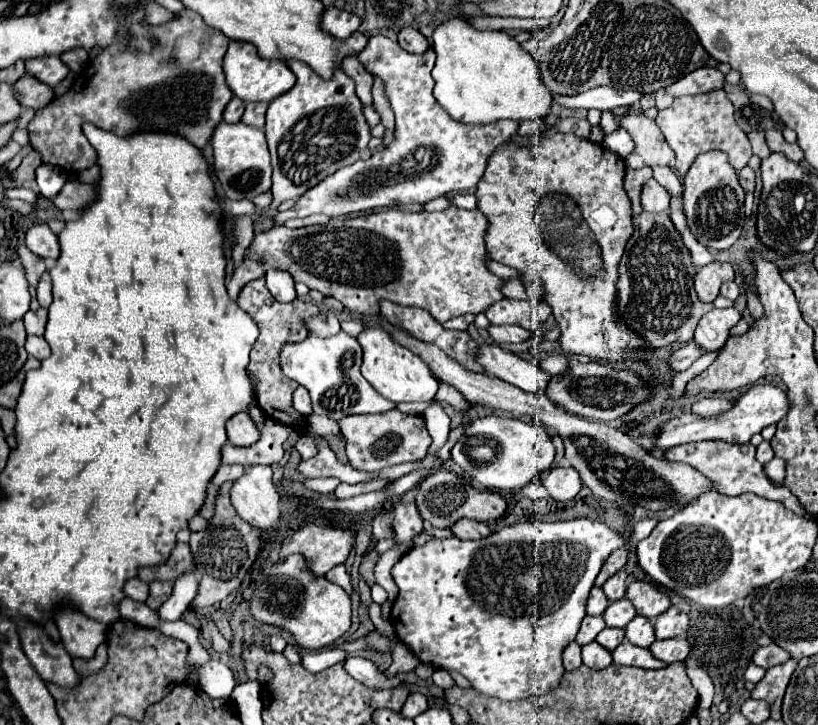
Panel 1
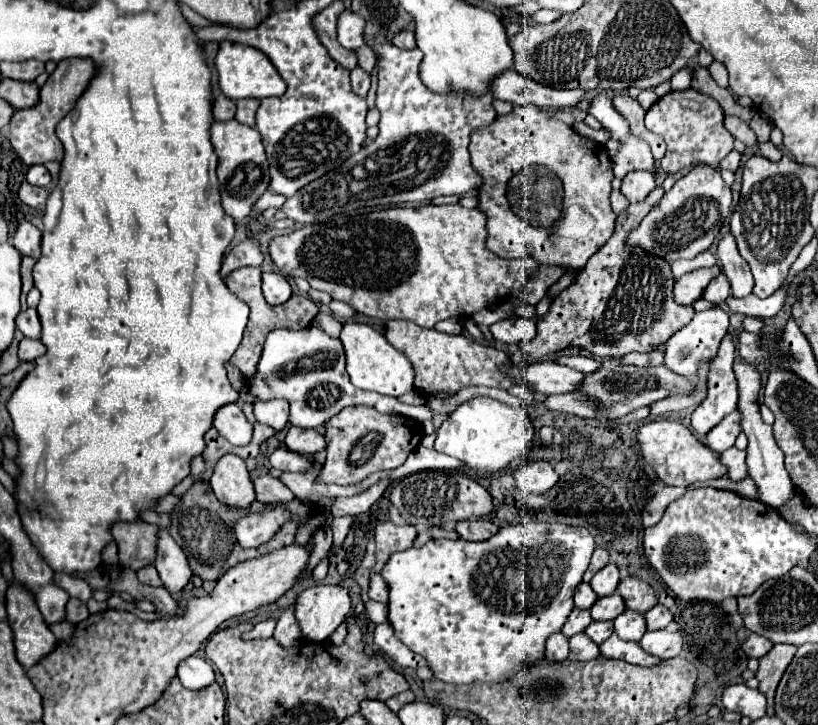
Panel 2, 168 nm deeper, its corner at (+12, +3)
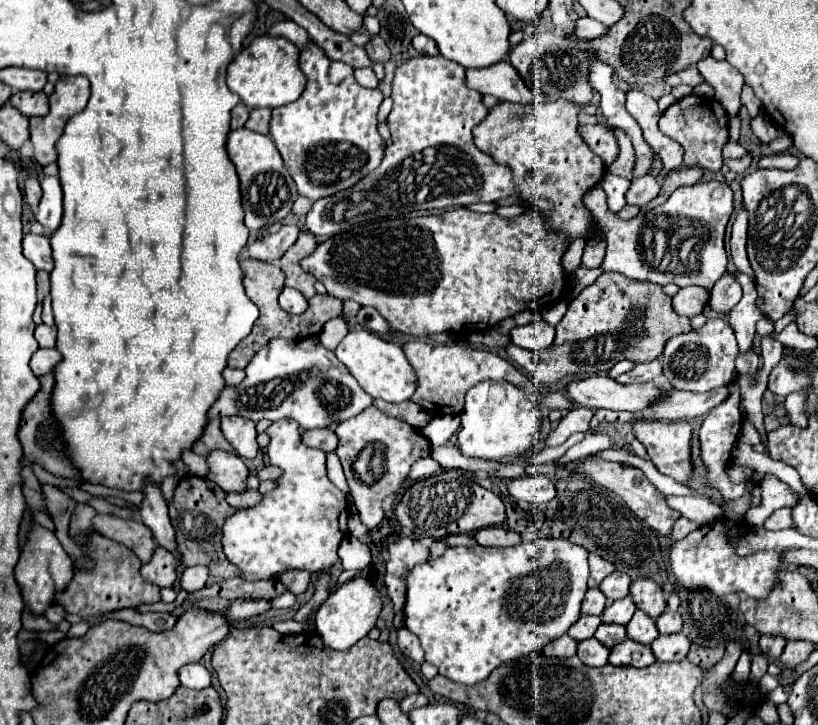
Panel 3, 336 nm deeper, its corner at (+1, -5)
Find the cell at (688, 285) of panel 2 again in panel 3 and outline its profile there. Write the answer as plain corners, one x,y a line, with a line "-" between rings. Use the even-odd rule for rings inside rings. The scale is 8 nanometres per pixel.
687,286
681,288
675,296
673,296
673,308
677,310
677,314
693,318
697,314
703,312
703,308
709,302
709,290
701,288
701,286

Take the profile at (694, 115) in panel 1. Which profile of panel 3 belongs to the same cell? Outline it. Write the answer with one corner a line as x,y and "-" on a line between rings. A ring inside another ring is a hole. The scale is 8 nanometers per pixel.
685,96
681,100
677,100
675,104
671,104
661,120
659,120
659,128
663,134
667,134
669,138
677,140
685,154
683,154
683,166
689,168
703,168
703,170
711,170
711,172
719,172
723,166
723,146
729,142
729,118
727,112
723,110
723,106
713,100
713,98
705,98
705,96

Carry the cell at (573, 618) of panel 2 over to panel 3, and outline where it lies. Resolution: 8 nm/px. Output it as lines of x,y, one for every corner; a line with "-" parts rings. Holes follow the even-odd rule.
581,616
571,628
569,628
569,636
571,638
575,638
577,642
581,642
581,640
587,640
587,638
591,638
593,634
595,634
595,630
599,628
599,624
601,624
601,618
599,616

